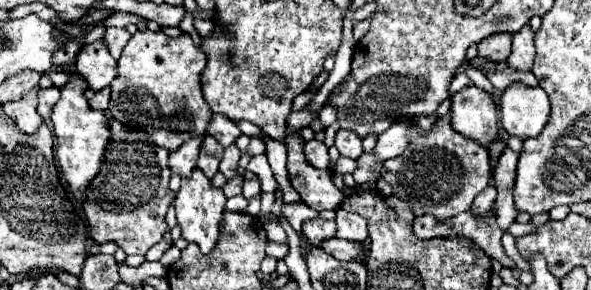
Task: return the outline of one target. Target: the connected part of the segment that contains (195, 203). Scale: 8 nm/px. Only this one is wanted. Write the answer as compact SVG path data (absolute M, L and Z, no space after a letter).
M195 168L191 178L181 178L181 188L175 198L175 212L177 212L177 222L183 230L183 238L187 242L195 242L203 254L211 252L217 244L219 238L219 222L223 218L223 208L225 208L227 196L223 194L223 188L215 188L211 180Z

